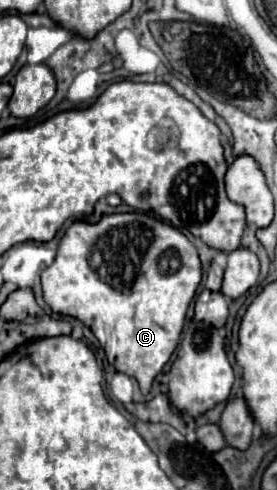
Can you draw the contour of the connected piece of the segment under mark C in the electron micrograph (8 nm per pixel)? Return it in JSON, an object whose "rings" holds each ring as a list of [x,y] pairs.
{"rings":[[[117,212],[103,214],[95,224],[75,220],[59,242],[55,262],[43,270],[41,284],[43,298],[51,310],[79,318],[89,326],[115,370],[135,378],[141,392],[147,394],[153,378],[179,344],[187,308],[201,284],[201,262],[197,248],[171,224],[145,212]]]}

